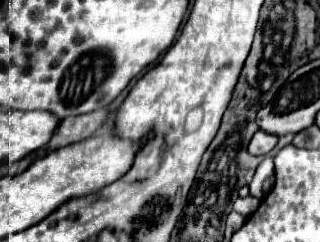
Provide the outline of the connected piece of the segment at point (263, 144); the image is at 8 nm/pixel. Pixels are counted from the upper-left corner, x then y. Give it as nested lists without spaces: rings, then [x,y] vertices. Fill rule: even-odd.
[[[259,130],[253,138],[251,138],[251,144],[249,144],[249,152],[259,156],[259,154],[269,154],[275,146],[277,146],[277,140],[279,136],[275,134],[267,134],[263,130]]]

